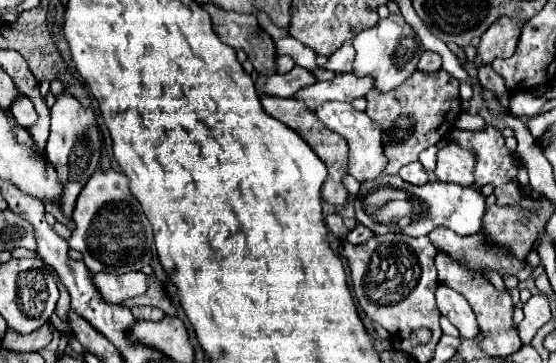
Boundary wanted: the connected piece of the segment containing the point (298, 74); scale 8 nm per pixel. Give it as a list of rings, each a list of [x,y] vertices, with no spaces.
[[[294,66],[286,74],[272,74],[272,76],[260,74],[254,84],[256,84],[256,92],[260,96],[264,96],[264,94],[268,94],[268,96],[292,96],[300,88],[310,86],[314,82],[316,82],[314,74],[310,74],[302,66]]]

